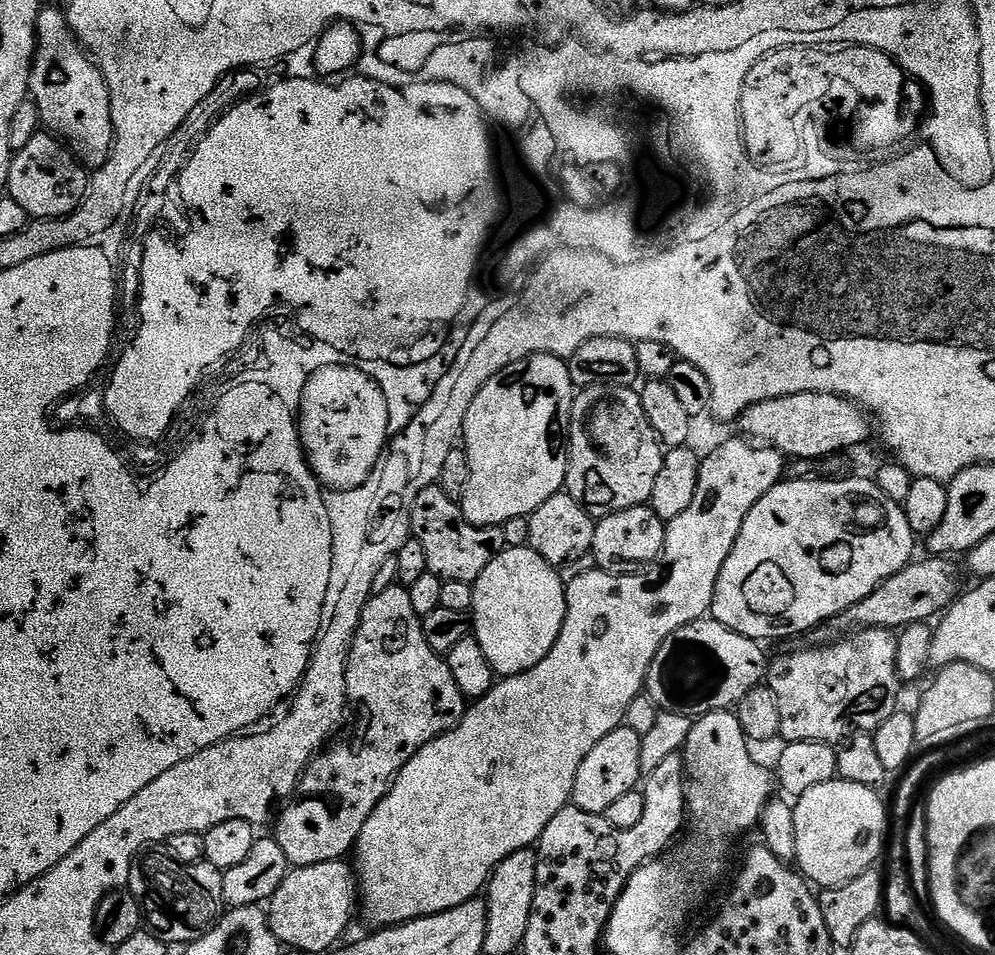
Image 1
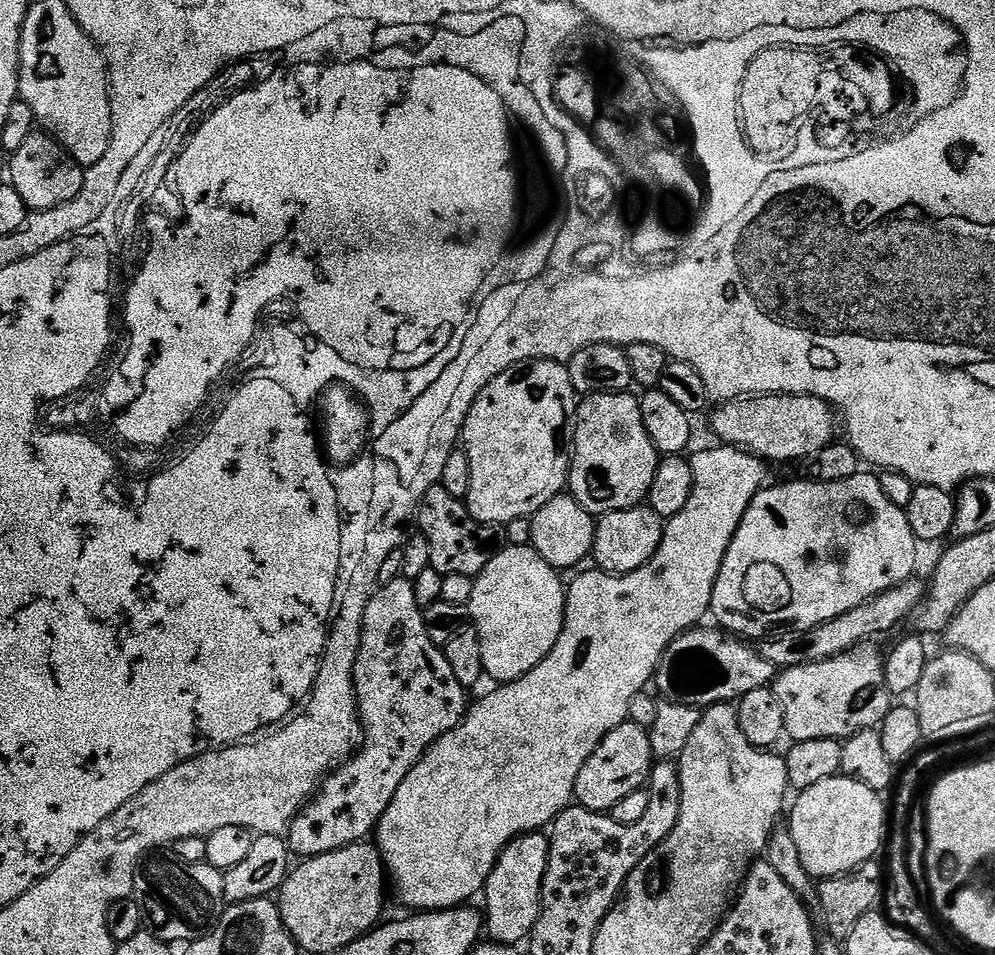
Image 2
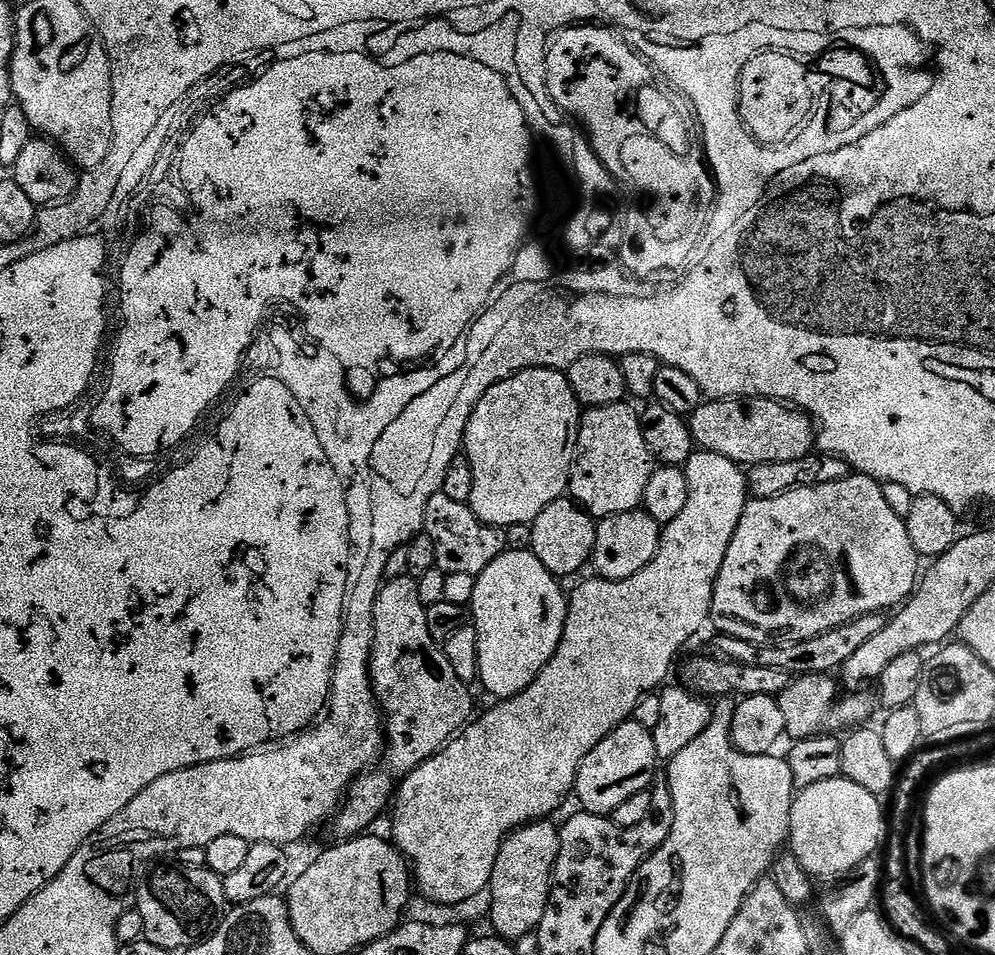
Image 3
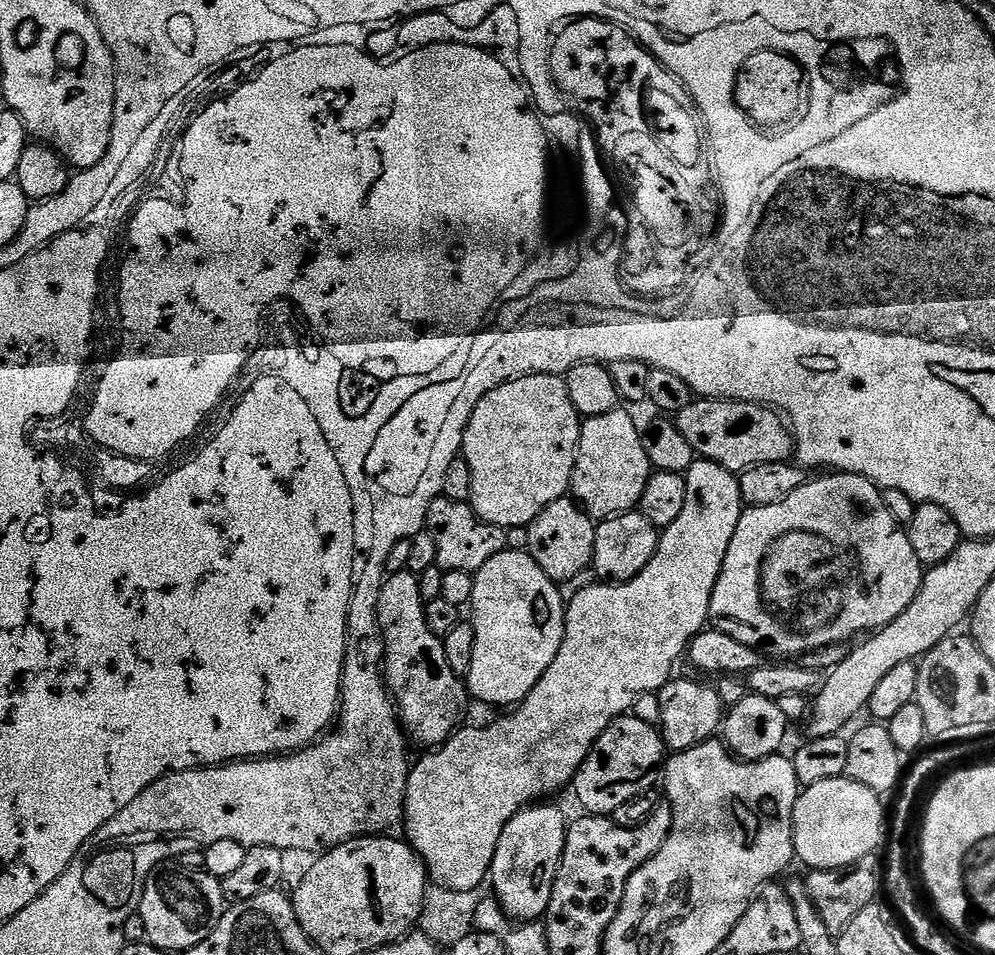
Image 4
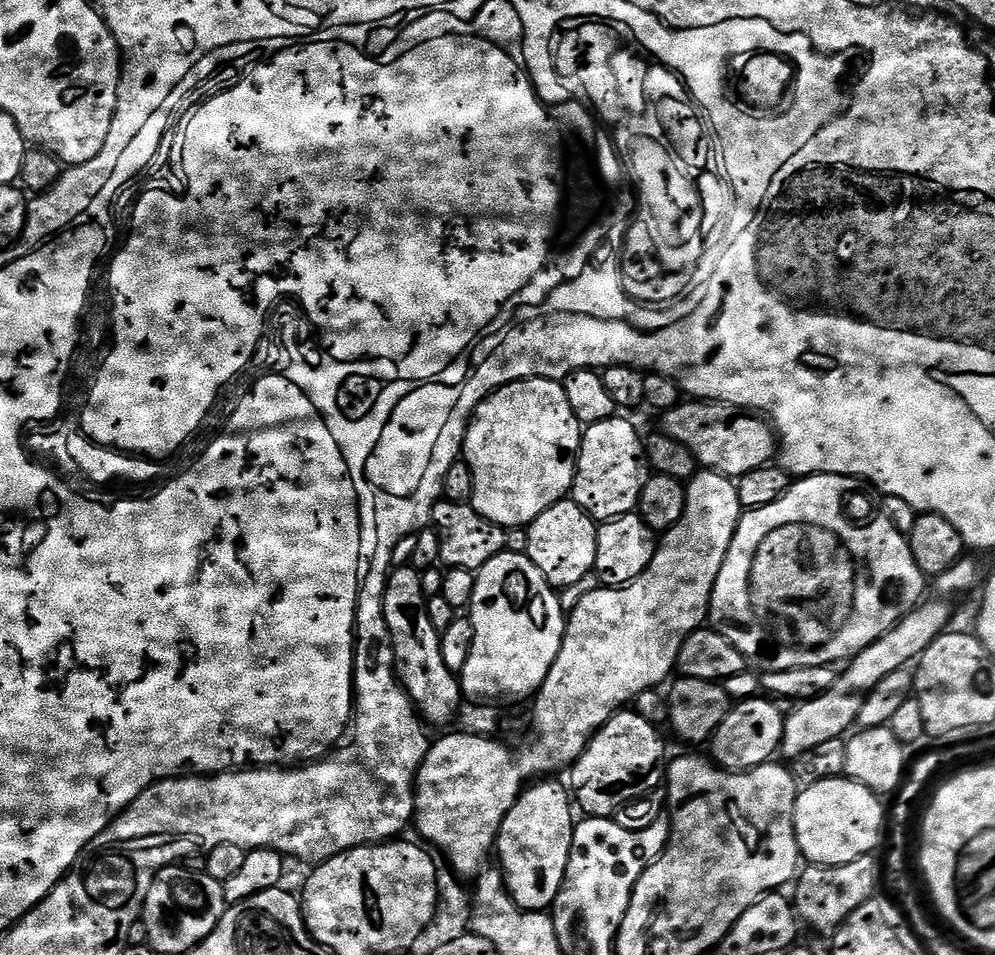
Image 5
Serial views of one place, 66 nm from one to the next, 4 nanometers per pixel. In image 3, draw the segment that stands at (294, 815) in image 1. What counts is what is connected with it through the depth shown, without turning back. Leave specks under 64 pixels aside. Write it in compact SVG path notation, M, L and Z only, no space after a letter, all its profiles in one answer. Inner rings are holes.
M406 575L387 581L376 596L372 613L374 614L374 642L372 656L368 659L368 672L372 675L372 688L376 692L376 702L380 706L386 729L386 760L388 756L389 769L377 767L353 780L342 807L334 817L336 832L340 835L337 837L340 838L351 838L367 833L371 829L368 827L383 814L384 807L386 812L389 805L393 803L394 793L398 788L398 778L407 776L436 752L441 752L444 745L474 716L472 696L468 693L471 692L469 685L460 681L458 674L454 674L443 647L437 644L434 638L430 638L430 626L426 626L428 609L425 608L422 598L418 598L416 580Z

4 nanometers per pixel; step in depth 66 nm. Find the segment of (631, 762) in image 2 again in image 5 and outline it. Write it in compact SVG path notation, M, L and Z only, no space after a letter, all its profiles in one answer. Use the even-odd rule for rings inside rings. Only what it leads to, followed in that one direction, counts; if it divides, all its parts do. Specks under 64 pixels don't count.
M620 710L610 717L597 730L586 750L570 769L570 788L579 811L581 808L588 816L612 818L618 806L652 788L661 787L666 776L666 759L664 740L660 733L659 727L648 722L635 710Z

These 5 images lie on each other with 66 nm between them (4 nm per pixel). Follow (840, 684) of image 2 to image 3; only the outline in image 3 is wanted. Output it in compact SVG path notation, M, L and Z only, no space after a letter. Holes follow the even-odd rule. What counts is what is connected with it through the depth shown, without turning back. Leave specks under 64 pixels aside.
M809 674L793 679L792 685L785 692L780 693L778 699L782 710L782 718L784 719L784 730L789 737L792 736L793 741L805 740L811 736L819 736L831 733L833 730L840 730L836 728L852 730L865 722L871 721L868 719L872 716L872 700L864 693L864 690L857 691L855 694L848 694L845 700L836 700L836 684L832 679L833 677L828 674Z

